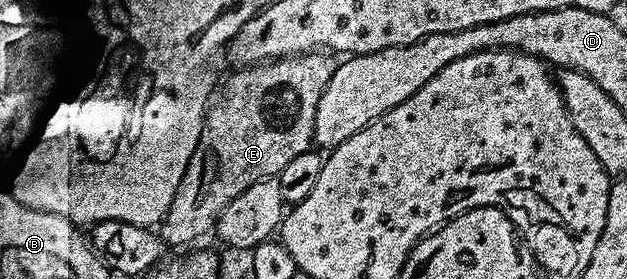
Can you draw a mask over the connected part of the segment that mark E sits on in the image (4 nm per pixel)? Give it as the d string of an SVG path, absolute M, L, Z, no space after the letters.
M318 51L270 60L231 73L233 75L226 81L218 103L214 102L207 112L202 136L193 157L187 162L170 209L160 222L157 233L166 246L187 245L207 231L212 232L221 212L245 189L259 180L276 178L295 156L310 150L315 138L317 104L336 66L332 54Z

